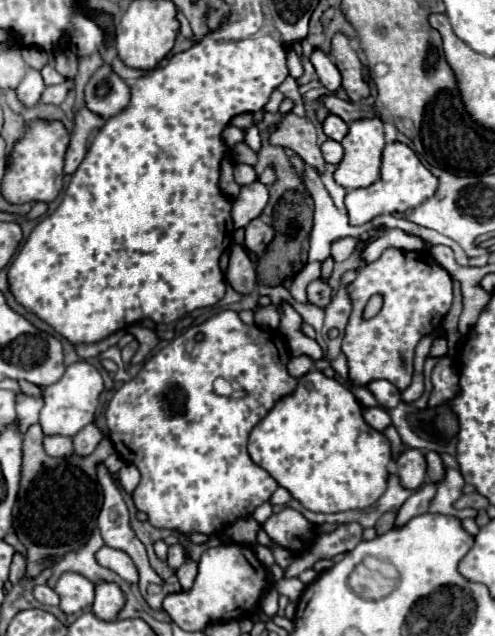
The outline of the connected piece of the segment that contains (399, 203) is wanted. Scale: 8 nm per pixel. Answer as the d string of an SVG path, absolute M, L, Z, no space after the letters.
M402 142L386 144L384 154L382 154L380 178L368 188L350 190L346 194L346 208L348 208L350 224L366 224L380 214L412 210L412 208L420 206L420 202L432 198L432 194L436 192L436 186L438 186L438 178L418 160L418 156L414 154L412 148L408 148Z

